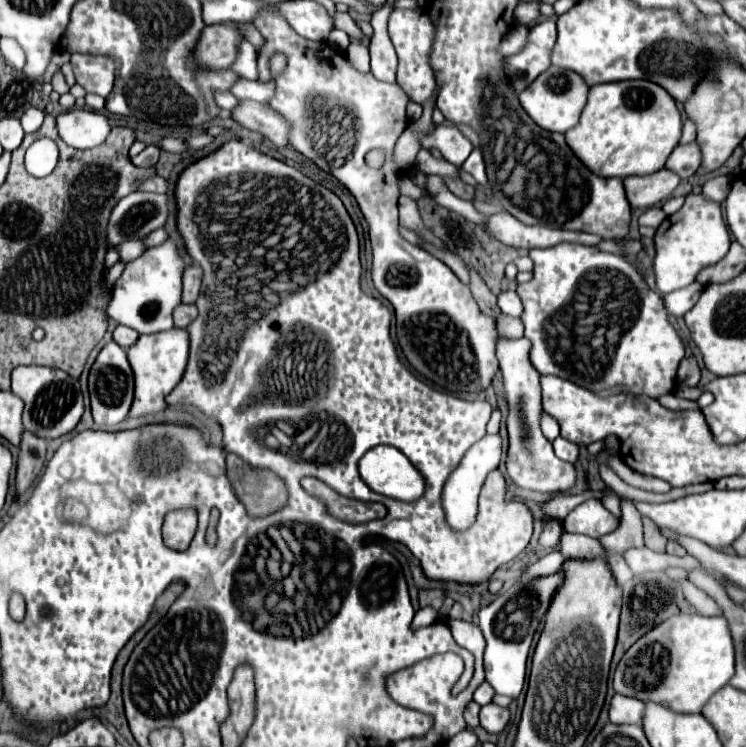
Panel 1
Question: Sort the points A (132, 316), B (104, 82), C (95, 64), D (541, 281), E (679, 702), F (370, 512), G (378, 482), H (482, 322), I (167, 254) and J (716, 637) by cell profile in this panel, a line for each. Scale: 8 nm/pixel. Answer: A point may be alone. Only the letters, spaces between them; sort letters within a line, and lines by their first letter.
A I
B C
D
E J
F
G
H

